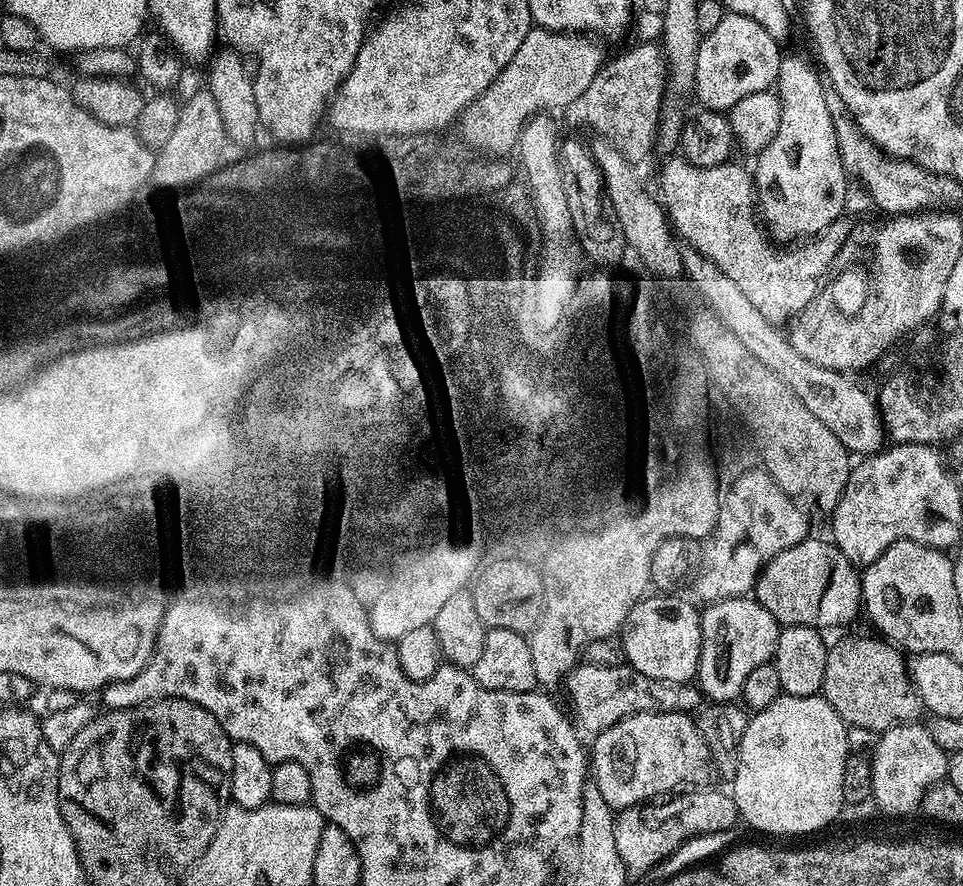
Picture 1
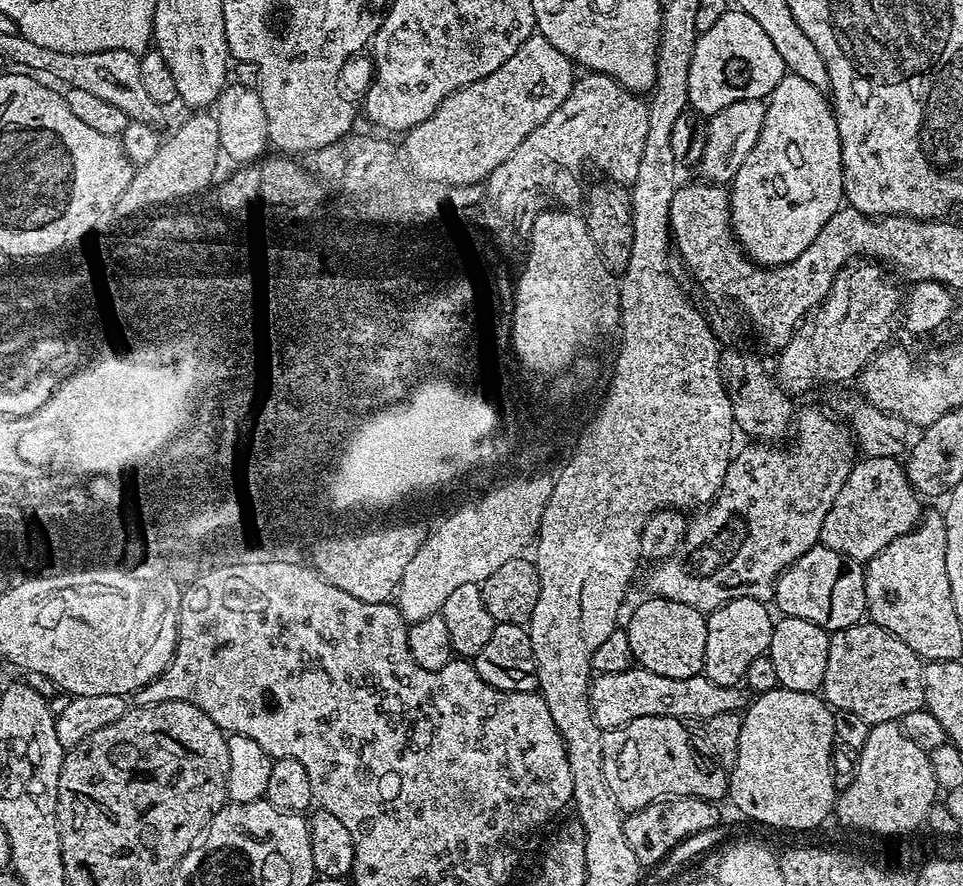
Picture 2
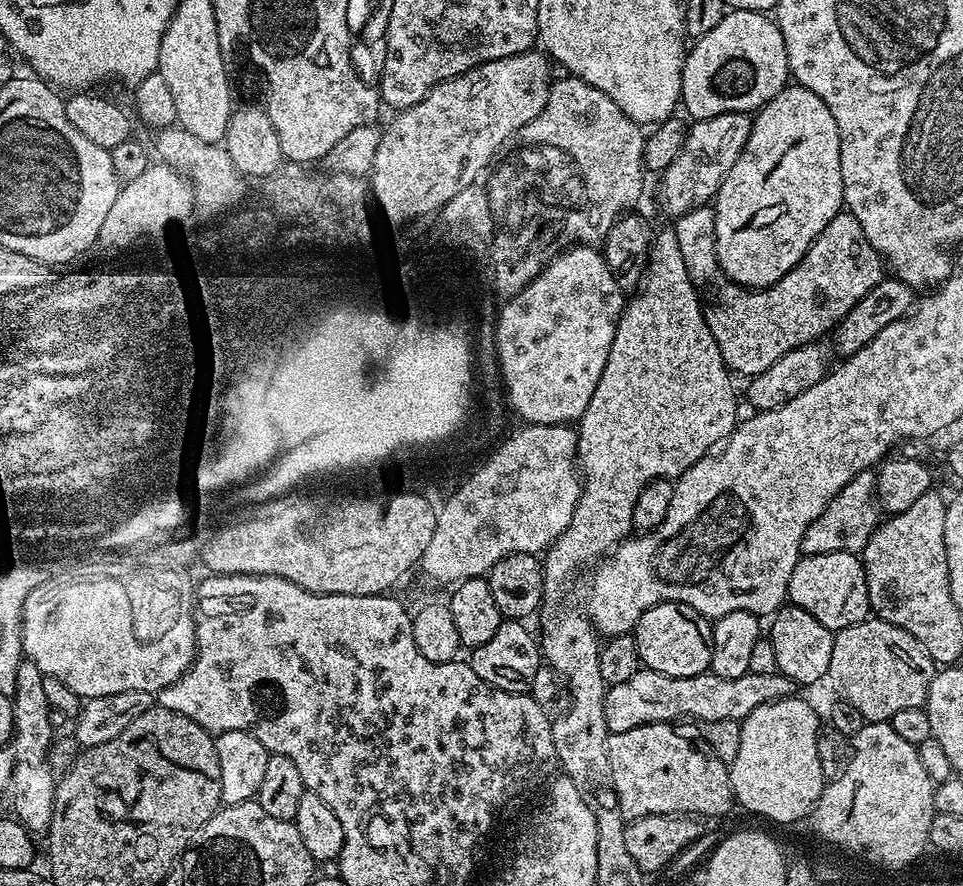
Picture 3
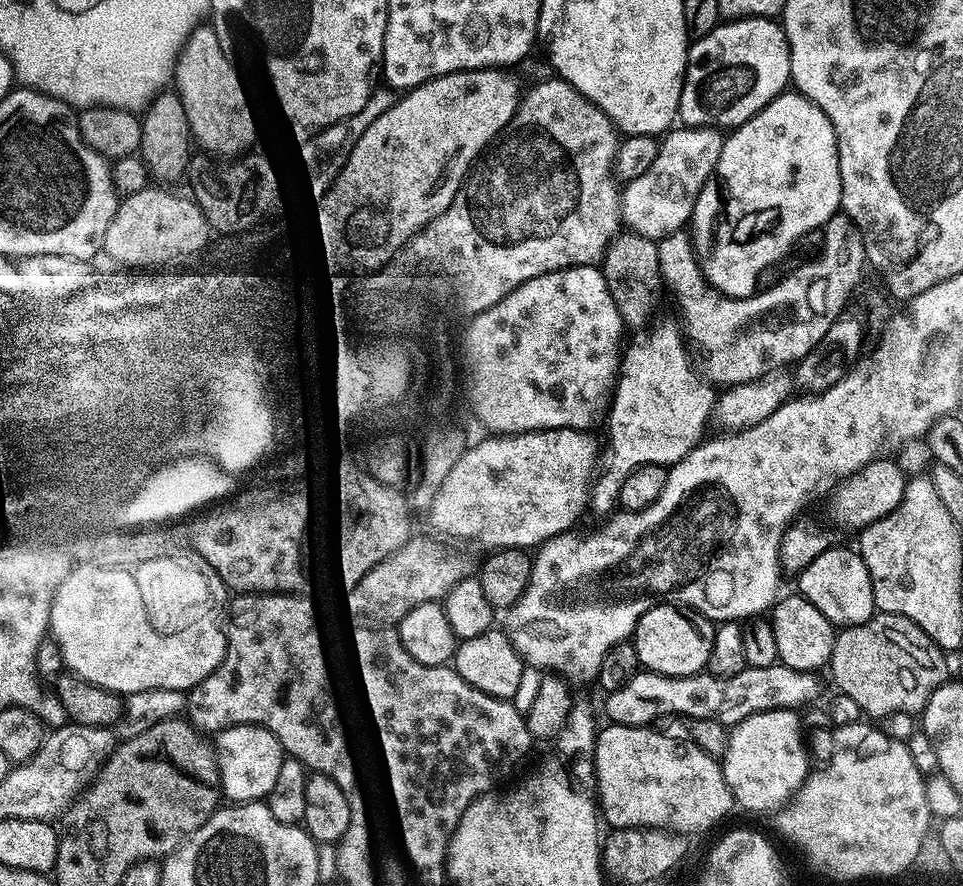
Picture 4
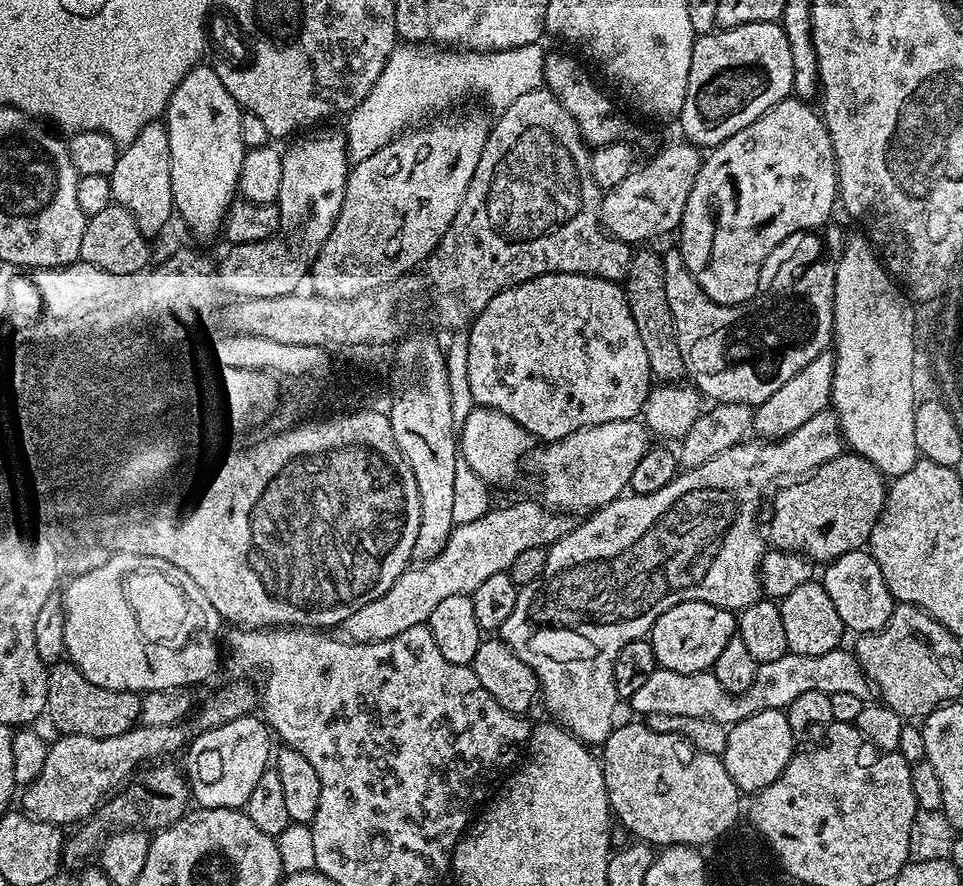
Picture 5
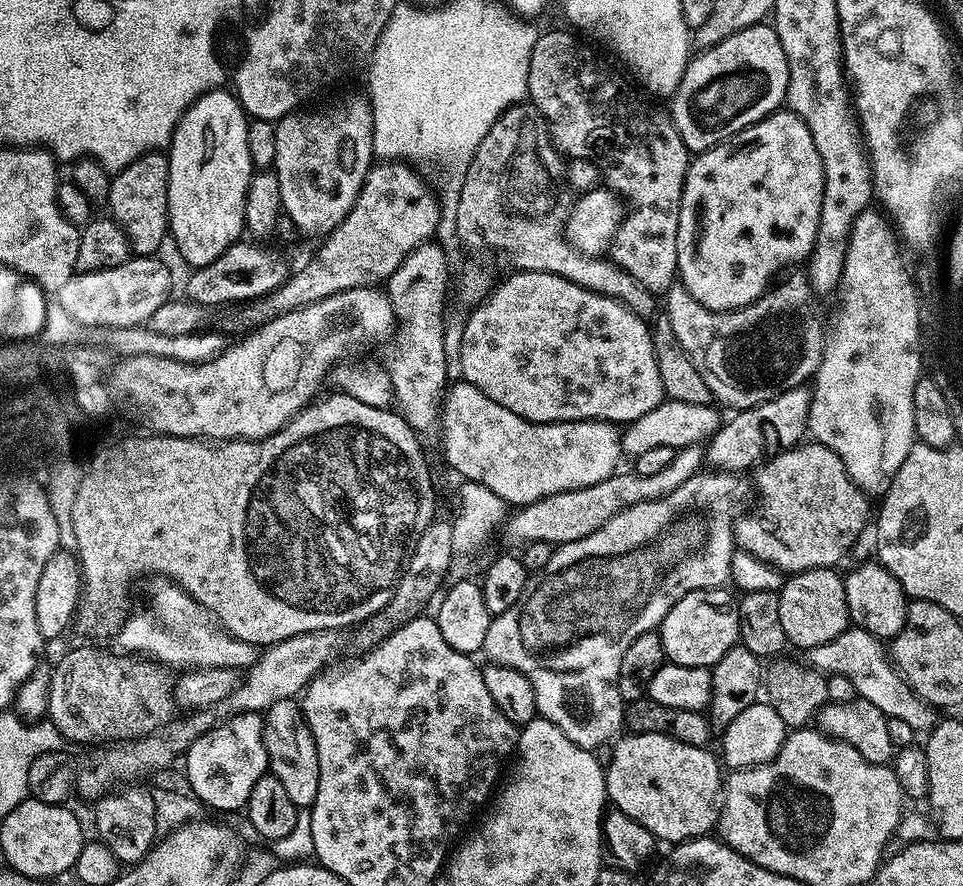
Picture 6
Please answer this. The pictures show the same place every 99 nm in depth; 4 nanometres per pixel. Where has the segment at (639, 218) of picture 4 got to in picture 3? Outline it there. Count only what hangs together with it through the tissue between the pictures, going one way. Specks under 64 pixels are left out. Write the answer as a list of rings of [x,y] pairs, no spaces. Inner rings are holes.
[[[742,112],[718,114],[714,118],[697,120],[687,129],[681,152],[662,172],[660,180],[660,204],[669,218],[682,216],[691,208],[705,207],[715,201],[716,192],[722,186],[724,175],[738,154],[746,146],[746,138],[752,129],[753,117]]]

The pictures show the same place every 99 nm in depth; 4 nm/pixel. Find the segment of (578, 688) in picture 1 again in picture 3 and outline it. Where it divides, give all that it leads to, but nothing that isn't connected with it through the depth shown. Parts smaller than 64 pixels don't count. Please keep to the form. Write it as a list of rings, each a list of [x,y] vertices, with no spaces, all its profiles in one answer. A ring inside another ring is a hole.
[[[641,667],[634,678],[611,685],[604,693],[606,726],[609,733],[634,730],[647,724],[676,722],[679,716],[693,716],[696,722],[706,720],[739,720],[743,722],[758,706],[793,695],[794,685],[788,676],[754,674],[747,672],[742,678],[722,678],[706,671],[700,676],[667,676]]]

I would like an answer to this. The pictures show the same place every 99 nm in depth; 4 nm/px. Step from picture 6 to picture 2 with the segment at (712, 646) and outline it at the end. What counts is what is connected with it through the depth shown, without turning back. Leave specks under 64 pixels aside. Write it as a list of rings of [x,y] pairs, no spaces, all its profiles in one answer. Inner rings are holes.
[[[661,596],[647,599],[633,610],[632,617],[626,623],[633,661],[639,667],[666,678],[701,675],[704,670],[708,625],[705,613],[699,612],[694,606],[686,606],[682,602],[674,602]]]

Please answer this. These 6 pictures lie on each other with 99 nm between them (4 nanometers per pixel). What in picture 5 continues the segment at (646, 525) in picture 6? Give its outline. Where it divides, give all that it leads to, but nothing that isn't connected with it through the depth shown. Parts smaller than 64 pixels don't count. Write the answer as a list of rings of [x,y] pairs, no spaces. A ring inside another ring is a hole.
[[[825,410],[814,414],[814,418],[810,418],[810,422],[798,426],[798,430],[786,434],[780,440],[752,438],[747,442],[732,445],[728,450],[724,450],[722,454],[710,459],[710,462],[705,462],[702,466],[688,471],[681,471],[669,484],[662,486],[662,490],[658,490],[654,494],[646,494],[645,496],[621,494],[604,505],[603,508],[597,508],[587,518],[581,519],[584,520],[581,524],[579,521],[572,531],[551,545],[547,549],[548,557],[542,574],[534,582],[523,585],[517,591],[514,611],[511,612],[510,618],[506,618],[506,622],[498,630],[498,636],[499,639],[510,646],[510,650],[514,650],[514,654],[518,654],[518,658],[522,658],[522,662],[526,662],[526,666],[530,666],[530,670],[534,670],[534,674],[540,683],[542,704],[544,700],[545,706],[557,716],[553,717],[563,727],[567,728],[576,739],[584,741],[589,746],[603,745],[604,739],[610,735],[614,727],[612,719],[616,716],[616,703],[618,703],[616,683],[614,682],[614,662],[618,658],[622,646],[626,646],[626,642],[645,639],[651,633],[654,622],[661,614],[687,600],[710,602],[710,606],[728,608],[732,612],[739,613],[740,609],[761,599],[760,565],[764,562],[766,540],[761,529],[760,532],[756,529],[756,515],[760,512],[760,499],[768,491],[770,491],[769,493],[773,491],[772,483],[775,480],[781,479],[780,481],[783,481],[785,478],[807,477],[826,462],[830,462],[835,456],[841,455],[841,452],[840,423],[837,422],[831,411]]]

